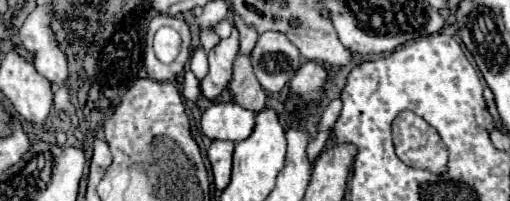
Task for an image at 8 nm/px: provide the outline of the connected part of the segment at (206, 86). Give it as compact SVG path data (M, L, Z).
M234 27L228 39L222 39L214 49L208 51L208 63L210 71L208 75L200 81L202 95L210 101L214 101L222 89L228 85L232 77L232 63L239 50L239 33Z

